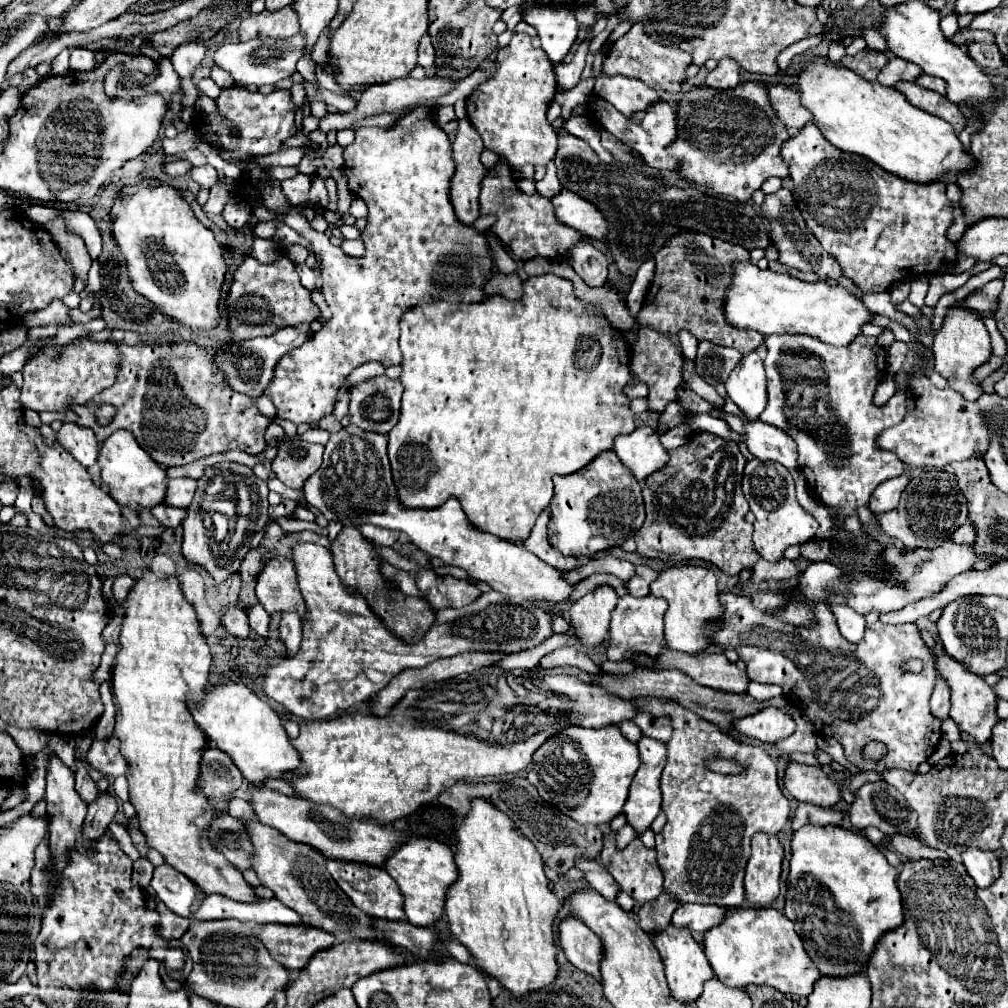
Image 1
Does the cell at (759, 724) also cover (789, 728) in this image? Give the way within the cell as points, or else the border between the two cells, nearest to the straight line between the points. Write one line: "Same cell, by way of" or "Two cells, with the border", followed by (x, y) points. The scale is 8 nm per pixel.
Same cell, by way of (758, 720)

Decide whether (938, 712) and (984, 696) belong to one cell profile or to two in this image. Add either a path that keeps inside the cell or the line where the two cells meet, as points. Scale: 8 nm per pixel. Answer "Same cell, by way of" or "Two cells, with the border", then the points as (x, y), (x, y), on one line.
Two cells, with the border (937, 674), (943, 676), (943, 678), (947, 681), (948, 687), (950, 688), (950, 717)

